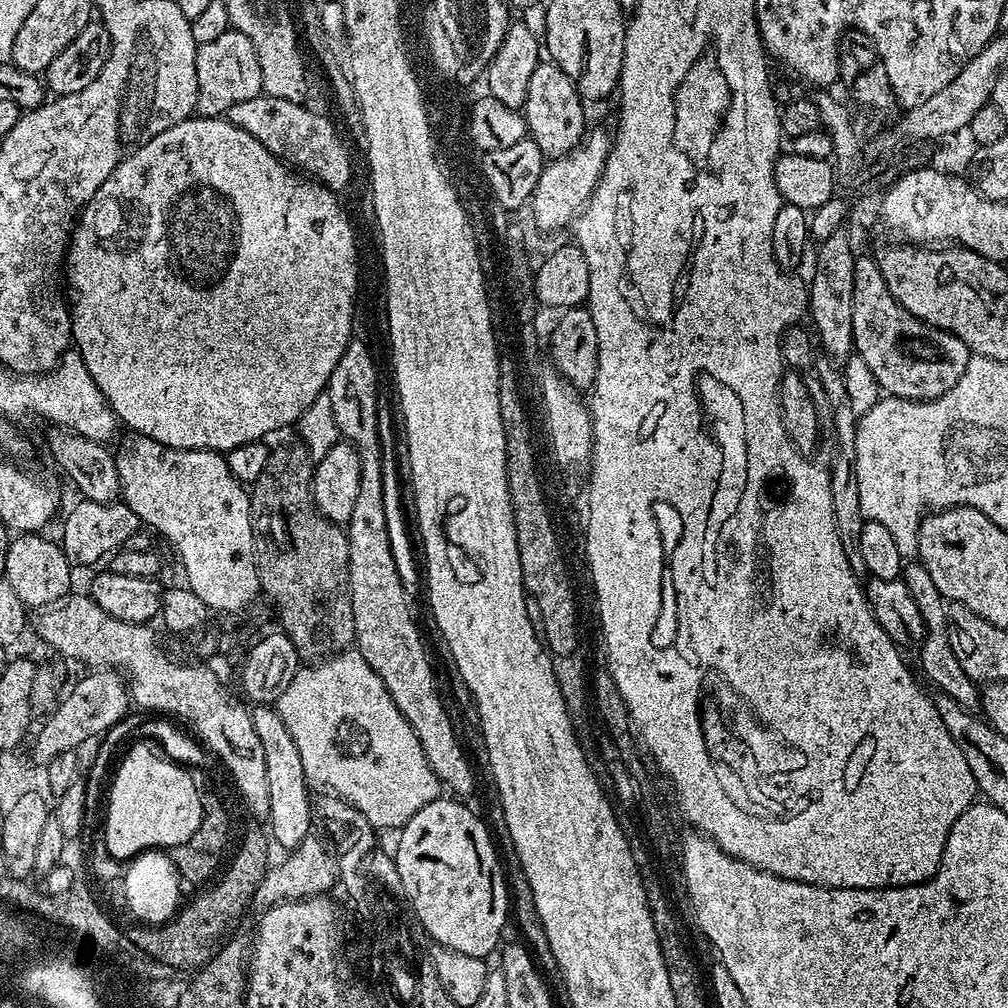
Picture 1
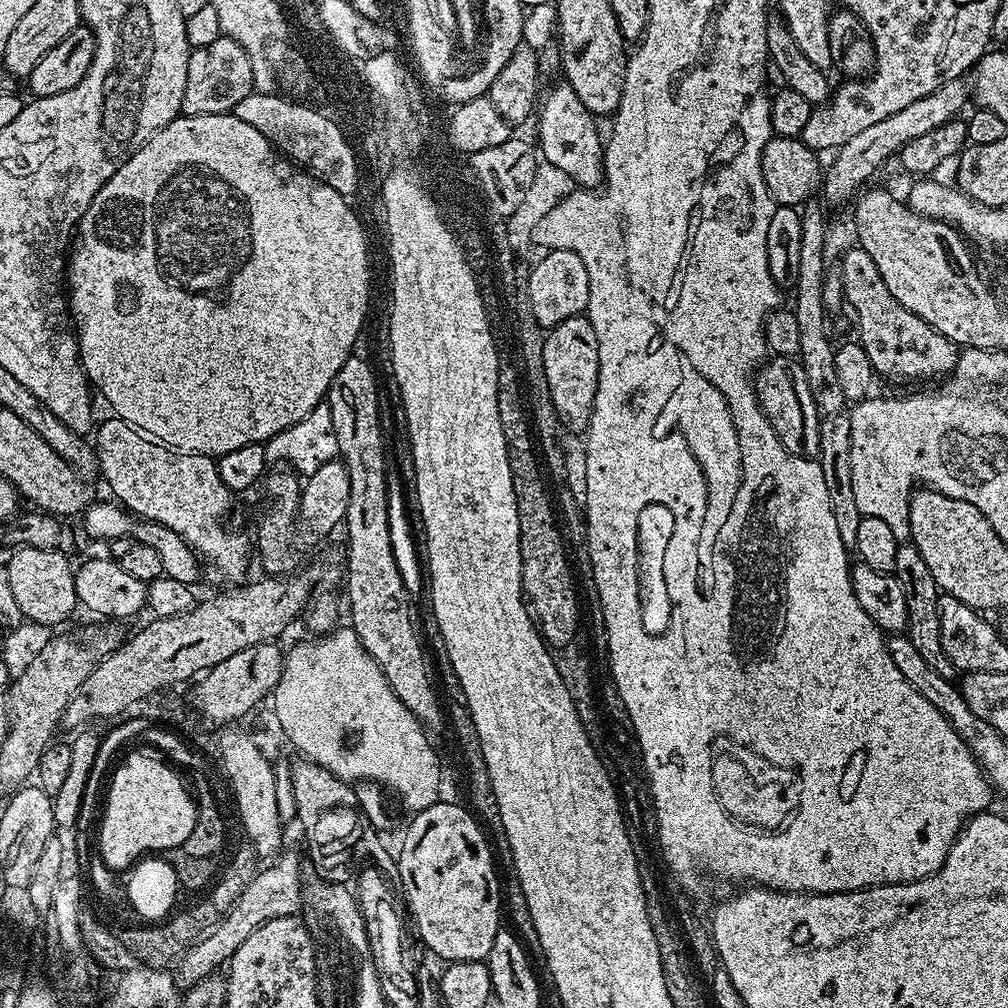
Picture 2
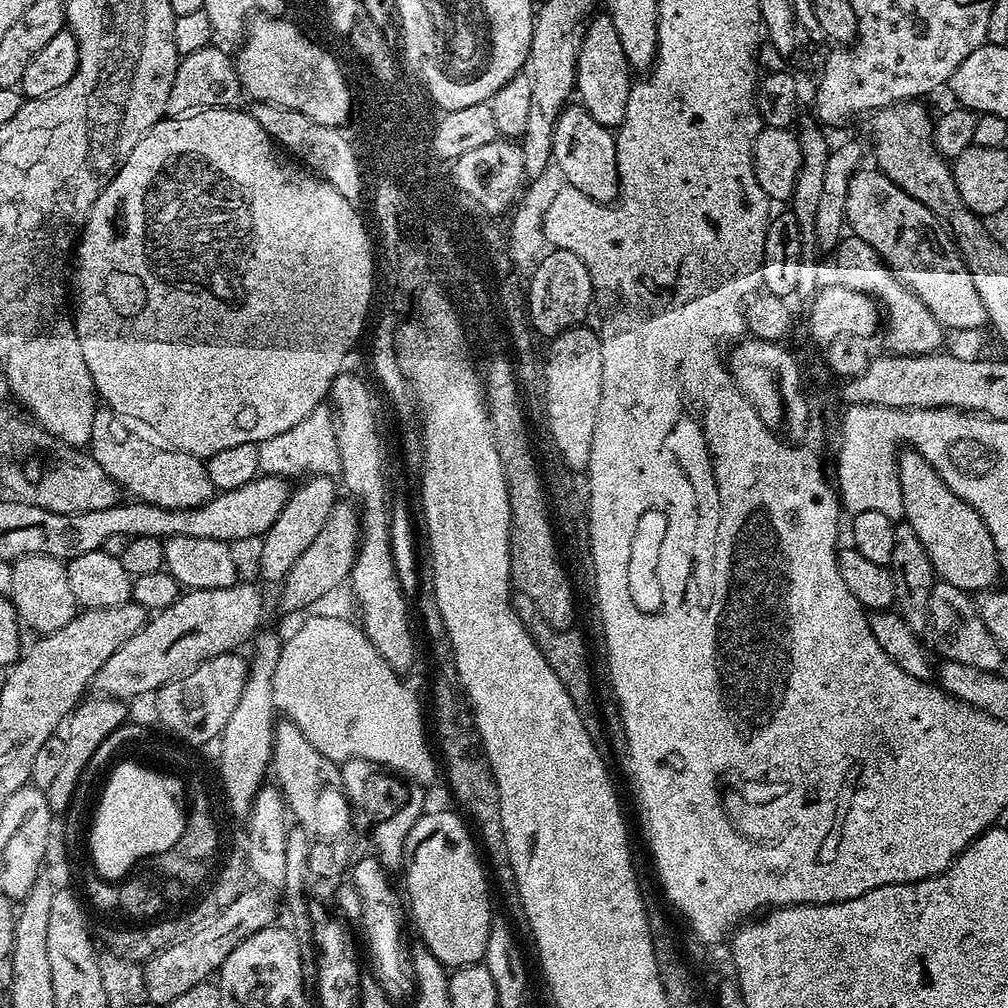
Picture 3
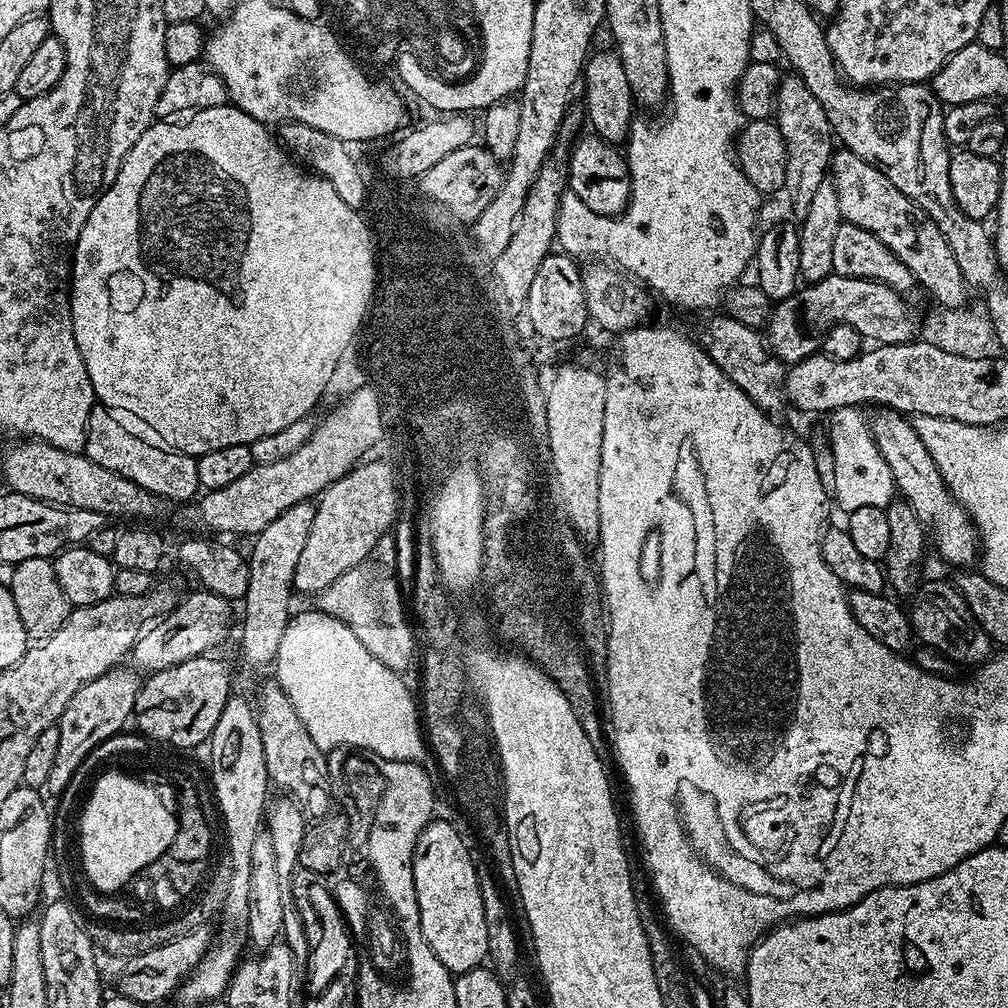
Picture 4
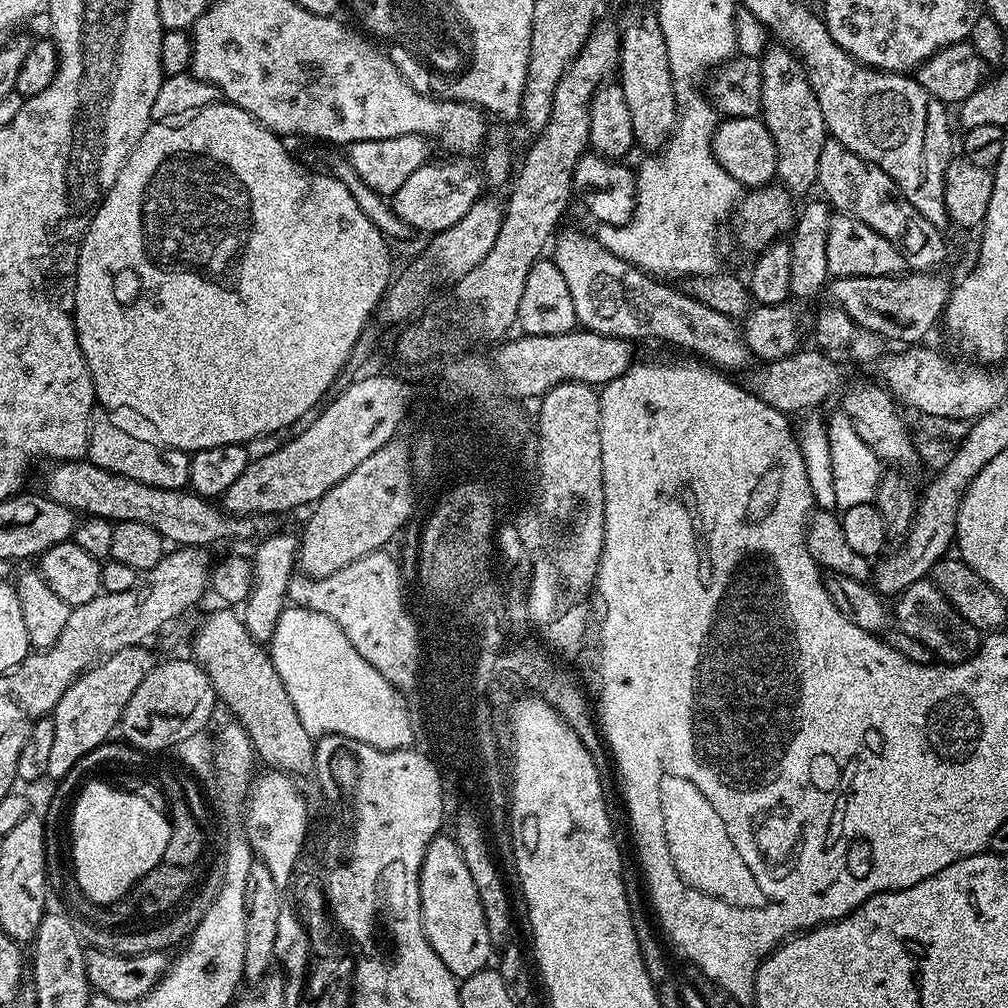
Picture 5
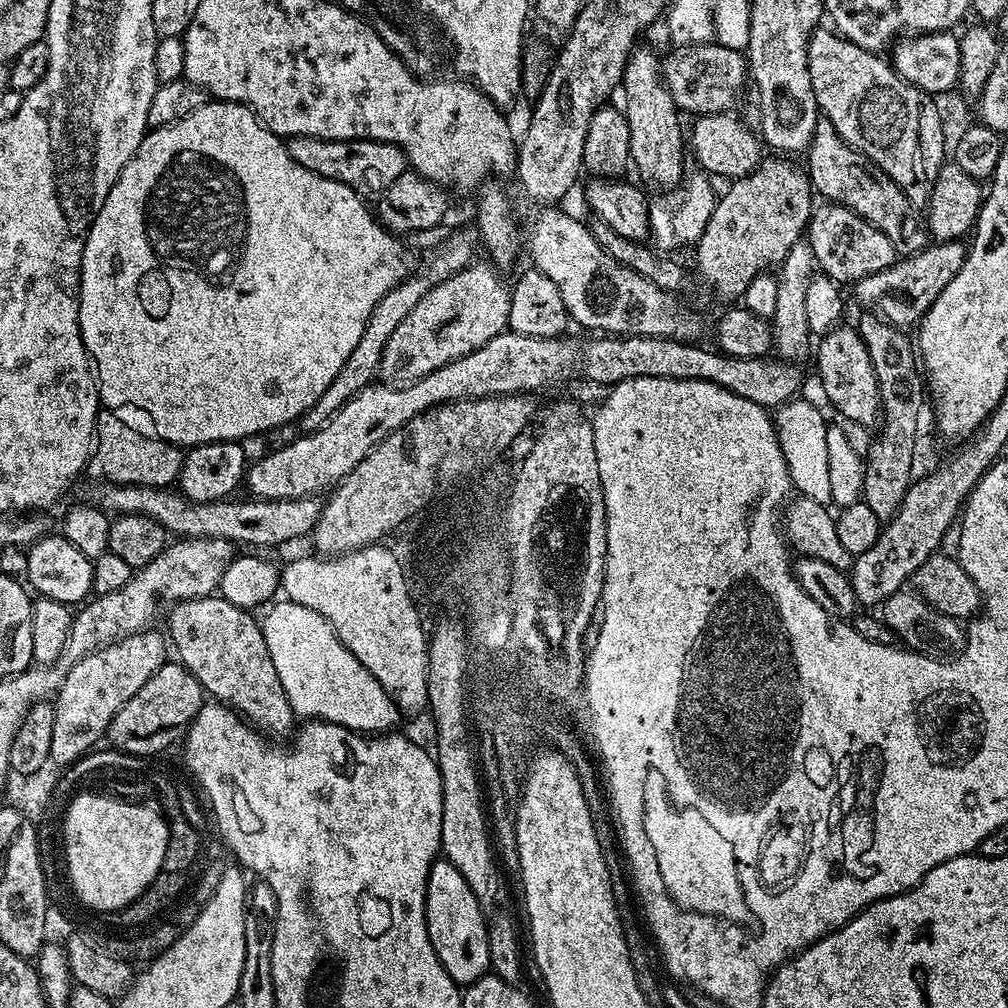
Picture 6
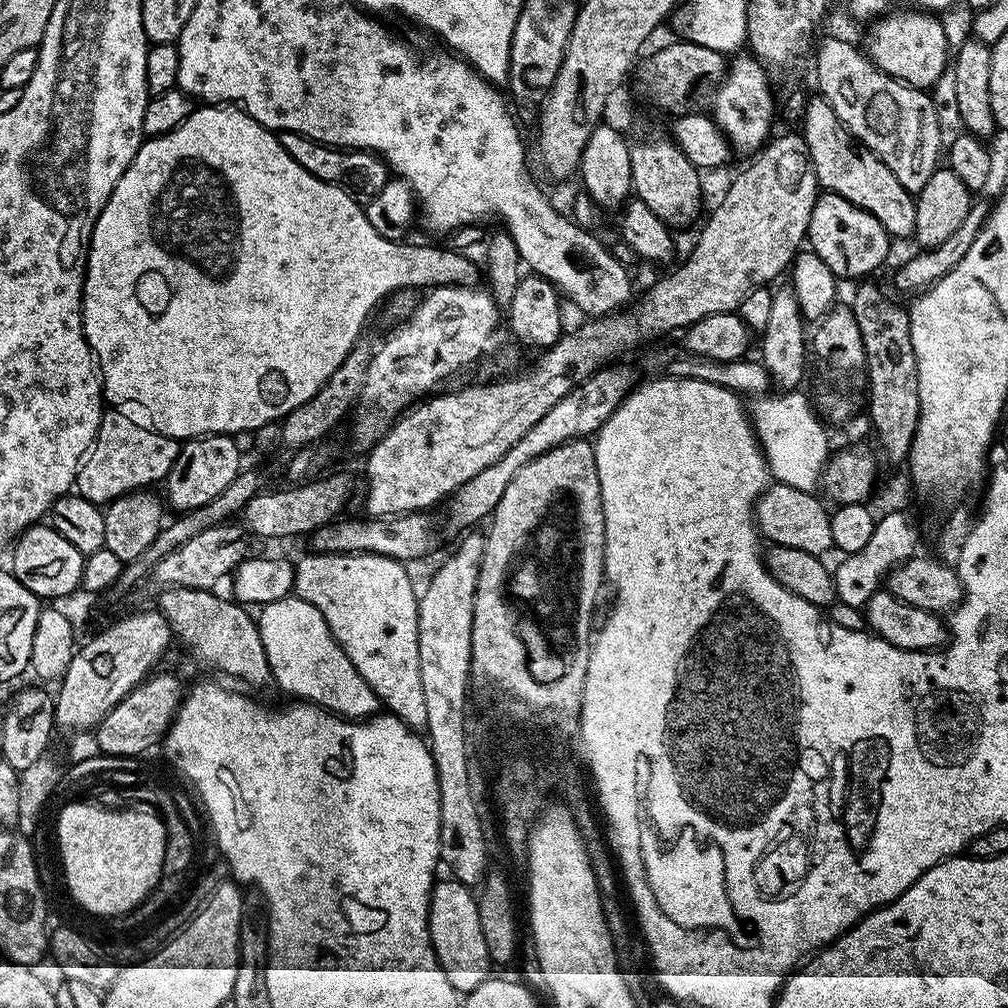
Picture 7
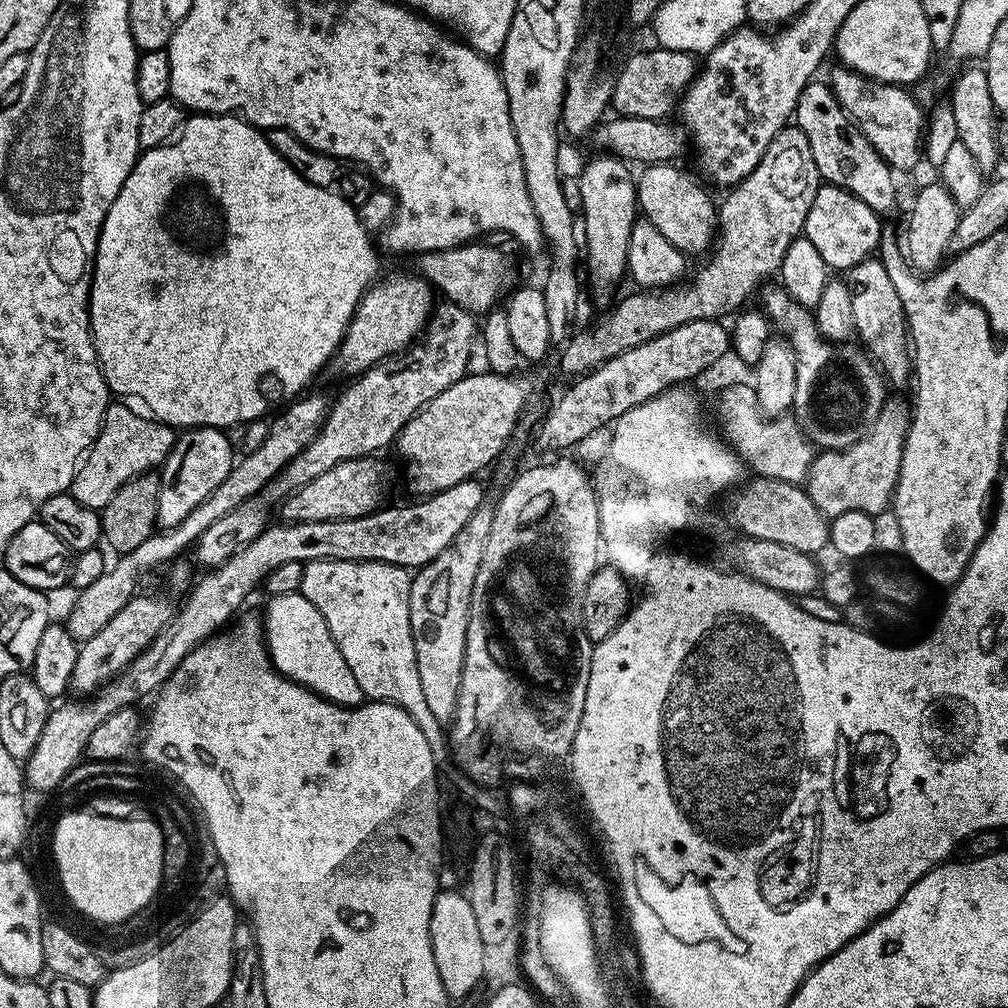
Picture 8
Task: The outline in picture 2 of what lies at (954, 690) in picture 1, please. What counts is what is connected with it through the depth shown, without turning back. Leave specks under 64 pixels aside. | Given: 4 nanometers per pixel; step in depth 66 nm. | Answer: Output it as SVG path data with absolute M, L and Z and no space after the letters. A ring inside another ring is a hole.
M911 542L901 543L898 550L898 558L894 558L894 575L898 582L902 582L902 590L906 594L906 610L908 611L908 626L906 635L910 642L914 642L914 650L922 654L923 660L938 670L942 678L952 680L957 675L958 669L952 665L950 658L942 650L942 634L940 633L940 601L942 593L936 587L934 574L926 566L926 561L922 559L922 554L918 554L915 544Z

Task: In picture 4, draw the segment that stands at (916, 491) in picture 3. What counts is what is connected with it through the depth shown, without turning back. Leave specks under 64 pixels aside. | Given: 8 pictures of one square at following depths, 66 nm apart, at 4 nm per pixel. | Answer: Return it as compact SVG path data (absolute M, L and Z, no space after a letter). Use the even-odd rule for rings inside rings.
M880 408L870 416L870 427L874 442L877 444L878 450L881 452L886 464L890 468L890 474L893 475L895 491L898 493L899 499L904 500L914 510L914 514L918 514L918 518L924 523L927 535L936 543L936 552L948 564L953 564L953 569L964 570L969 566L975 565L978 560L978 537L976 528L972 524L972 520L968 517L968 512L960 505L959 500L952 495L948 488L948 483L942 478L942 474L938 470L938 466L934 462L934 458L930 454L930 450L926 450L926 446L922 442L922 438L918 438L916 433L916 425L903 412L895 412L892 408Z

